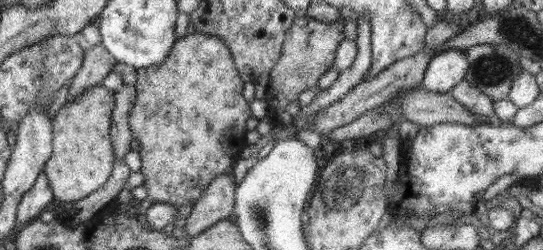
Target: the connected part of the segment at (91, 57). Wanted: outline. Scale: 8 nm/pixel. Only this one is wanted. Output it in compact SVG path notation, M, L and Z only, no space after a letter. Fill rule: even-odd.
M101 44L86 46L81 67L72 78L68 104L88 88L103 85L104 78L115 68L116 63L115 58Z

